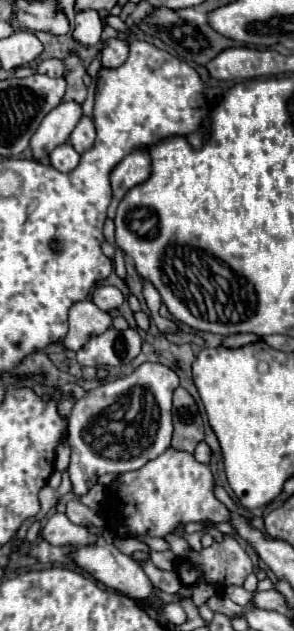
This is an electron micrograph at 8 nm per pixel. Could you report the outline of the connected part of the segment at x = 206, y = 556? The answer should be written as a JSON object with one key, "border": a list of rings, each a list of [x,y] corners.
{"border":[[[225,535],[223,543],[213,543],[201,553],[191,553],[191,559],[179,563],[177,573],[183,585],[193,585],[195,579],[203,577],[209,583],[217,583],[219,589],[227,585],[243,585],[245,577],[253,571],[249,555],[239,547],[239,543]]]}

